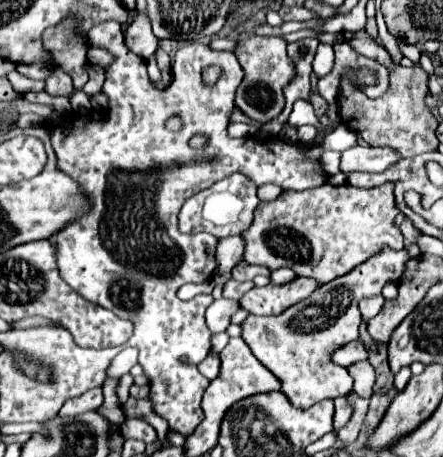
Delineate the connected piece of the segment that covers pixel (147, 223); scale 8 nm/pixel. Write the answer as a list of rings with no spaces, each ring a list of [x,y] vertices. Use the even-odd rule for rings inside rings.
[[[118,21],[96,23],[88,31],[88,41],[92,47],[108,49],[114,55],[110,67],[104,69],[106,81],[102,93],[108,97],[108,107],[102,111],[72,111],[68,119],[60,125],[48,127],[48,133],[58,157],[58,169],[80,183],[80,189],[86,191],[86,197],[90,201],[90,211],[54,233],[50,237],[50,243],[56,245],[56,263],[60,275],[64,281],[70,283],[72,289],[86,289],[86,295],[88,299],[92,299],[92,303],[102,305],[114,313],[126,313],[126,319],[134,323],[134,335],[126,341],[124,347],[140,349],[138,363],[142,365],[143,374],[151,384],[150,401],[154,403],[154,411],[170,423],[172,431],[178,431],[180,435],[190,435],[204,417],[200,401],[210,381],[198,373],[196,365],[210,353],[210,331],[204,323],[204,311],[214,299],[212,295],[198,295],[194,301],[180,301],[176,297],[176,291],[188,281],[208,281],[212,277],[212,271],[216,267],[214,249],[218,241],[210,233],[180,233],[178,211],[182,209],[182,203],[234,171],[252,175],[254,183],[258,185],[276,183],[288,189],[318,187],[326,183],[328,175],[316,159],[306,157],[314,143],[258,143],[252,137],[228,137],[228,119],[236,107],[236,87],[244,77],[244,71],[238,65],[234,53],[212,51],[202,43],[188,43],[186,47],[178,49],[175,55],[175,62],[171,67],[174,74],[172,85],[160,91],[148,79],[146,61],[126,49],[122,25]],[[206,65],[220,65],[224,69],[214,87],[202,85],[200,71]],[[174,113],[180,115],[184,121],[184,127],[178,135],[164,129],[166,119]],[[196,133],[210,135],[208,149],[194,151],[188,147],[188,139]]]

